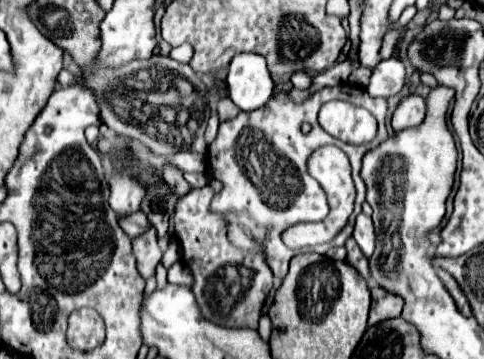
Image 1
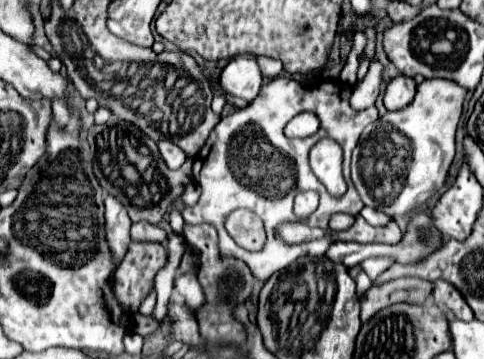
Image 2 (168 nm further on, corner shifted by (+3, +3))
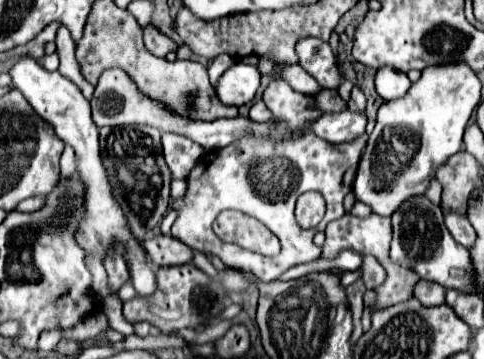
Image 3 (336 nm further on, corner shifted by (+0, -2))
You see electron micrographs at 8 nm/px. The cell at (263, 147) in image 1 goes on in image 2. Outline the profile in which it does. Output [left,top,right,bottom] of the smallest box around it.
[182,77,378,279]

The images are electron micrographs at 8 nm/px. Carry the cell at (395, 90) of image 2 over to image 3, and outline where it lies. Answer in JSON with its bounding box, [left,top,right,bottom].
[375,66,411,100]

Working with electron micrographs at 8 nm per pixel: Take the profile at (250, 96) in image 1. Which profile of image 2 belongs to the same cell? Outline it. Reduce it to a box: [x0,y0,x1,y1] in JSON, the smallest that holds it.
[220,55,262,103]

